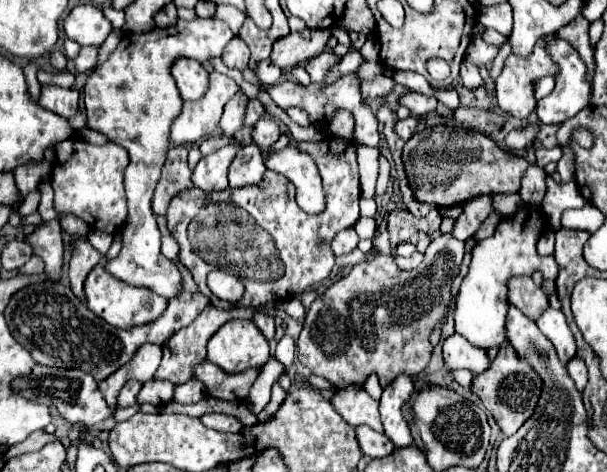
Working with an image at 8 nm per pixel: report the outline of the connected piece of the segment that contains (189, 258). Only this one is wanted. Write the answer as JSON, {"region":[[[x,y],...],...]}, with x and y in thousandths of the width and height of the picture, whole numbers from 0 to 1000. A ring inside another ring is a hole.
{"region":[[[540,290],[540,294],[521,299],[521,303],[494,299],[491,316],[504,320],[521,341],[524,362],[527,362],[534,405],[540,417],[537,443],[527,456],[514,460],[514,456],[504,456],[501,447],[494,447],[494,439],[488,434],[488,422],[484,422],[481,388],[448,362],[438,362],[435,379],[425,392],[409,392],[409,396],[395,396],[395,400],[369,400],[359,409],[339,409],[333,400],[316,396],[316,405],[310,400],[283,422],[283,430],[277,439],[277,485],[297,519],[293,553],[316,578],[320,600],[326,604],[326,617],[346,633],[346,646],[353,646],[359,655],[379,655],[376,650],[379,642],[353,629],[339,604],[339,583],[353,570],[376,574],[402,600],[405,617],[402,617],[402,633],[395,638],[395,646],[402,646],[402,650],[415,650],[415,646],[425,650],[442,638],[465,638],[465,633],[494,625],[504,608],[514,608],[517,600],[527,600],[544,583],[544,574],[550,566],[550,532],[544,523],[547,506],[554,502],[557,489],[583,481],[583,472],[593,460],[593,443],[590,443],[593,367],[590,367],[590,341],[586,341],[586,307],[580,299],[570,299],[560,290],[554,290],[554,294]],[[455,528],[461,532],[461,549],[468,553],[468,566],[461,566],[461,549],[455,549]]]}

